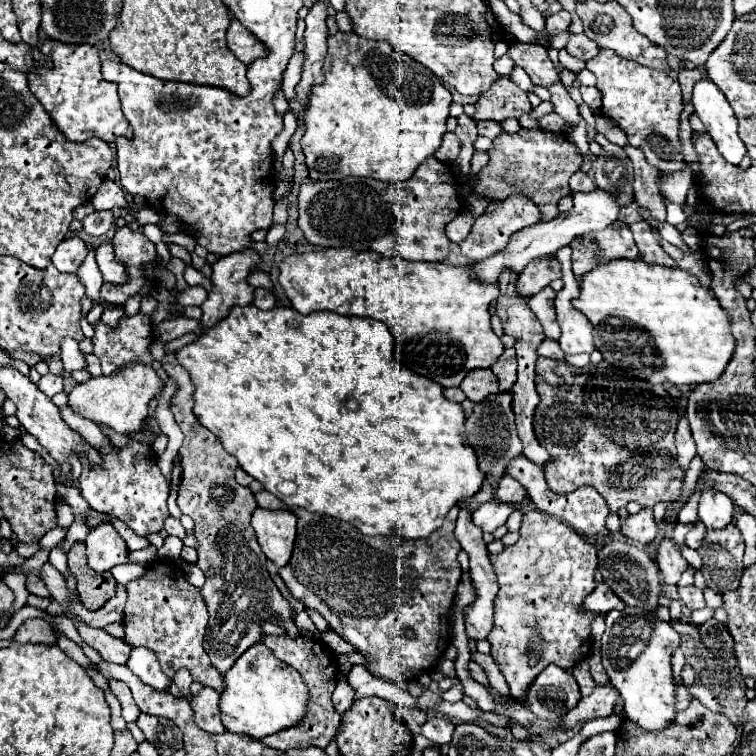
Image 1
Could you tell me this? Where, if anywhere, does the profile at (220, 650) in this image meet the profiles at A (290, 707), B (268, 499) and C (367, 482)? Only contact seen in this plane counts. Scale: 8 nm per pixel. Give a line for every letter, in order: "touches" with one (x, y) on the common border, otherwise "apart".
A: touches (240, 655)
B: touches (256, 500)
C: touches (195, 414)

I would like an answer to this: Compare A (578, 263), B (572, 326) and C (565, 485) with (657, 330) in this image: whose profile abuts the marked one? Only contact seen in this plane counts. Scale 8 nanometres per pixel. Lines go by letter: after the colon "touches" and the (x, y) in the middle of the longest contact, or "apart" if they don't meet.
A: touches (607, 263)
B: touches (578, 309)
C: touches (633, 374)

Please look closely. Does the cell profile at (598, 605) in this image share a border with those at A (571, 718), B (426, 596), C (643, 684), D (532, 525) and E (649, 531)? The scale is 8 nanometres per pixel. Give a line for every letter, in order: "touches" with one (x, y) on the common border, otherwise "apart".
A: apart
B: apart
C: touches (616, 609)
D: touches (585, 598)
E: apart

